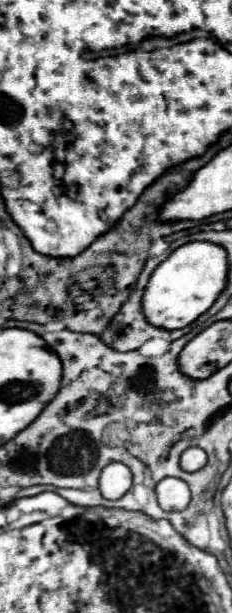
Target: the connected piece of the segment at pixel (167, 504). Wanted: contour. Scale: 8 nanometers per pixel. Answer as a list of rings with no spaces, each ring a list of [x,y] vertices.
[[[162,478],[156,484],[156,498],[162,510],[184,510],[190,504],[190,488],[180,478]]]

